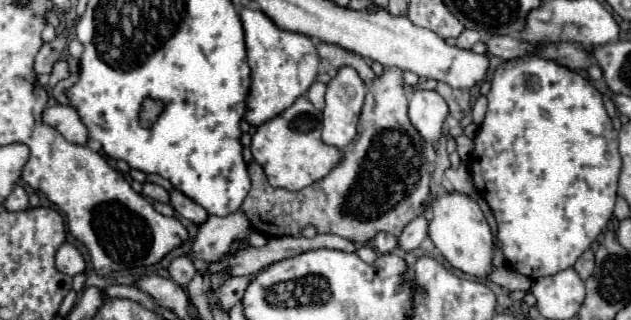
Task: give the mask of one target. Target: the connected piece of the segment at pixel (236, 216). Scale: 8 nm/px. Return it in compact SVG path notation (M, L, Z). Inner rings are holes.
M235 211L227 217L211 215L203 225L199 225L193 255L207 263L221 261L231 251L231 245L249 233L251 223L247 223L247 215L243 215L243 211Z

